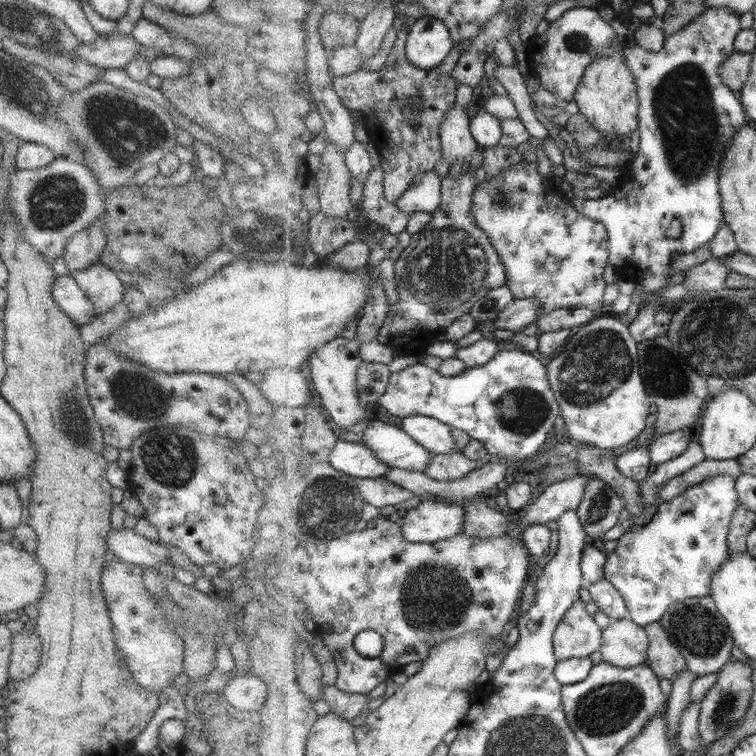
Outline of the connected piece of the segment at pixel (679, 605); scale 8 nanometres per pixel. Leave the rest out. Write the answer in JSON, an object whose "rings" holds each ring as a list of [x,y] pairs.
{"rings":[[[713,597],[688,598],[677,602],[666,610],[660,623],[667,634],[670,634],[671,642],[687,659],[688,668],[699,677],[719,672],[731,660],[731,652],[736,645],[734,635],[727,619],[719,612]]]}

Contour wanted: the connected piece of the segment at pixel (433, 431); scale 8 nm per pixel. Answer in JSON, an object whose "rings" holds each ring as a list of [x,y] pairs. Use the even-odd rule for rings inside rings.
{"rings":[[[429,416],[408,417],[402,419],[405,430],[416,442],[419,442],[432,456],[460,454],[452,427]]]}

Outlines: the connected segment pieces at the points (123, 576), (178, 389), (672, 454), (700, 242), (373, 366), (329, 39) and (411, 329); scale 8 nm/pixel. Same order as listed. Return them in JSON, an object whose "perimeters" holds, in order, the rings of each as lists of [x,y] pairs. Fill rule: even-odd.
{"perimeters":[[[[114,558],[104,564],[100,580],[113,627],[113,641],[124,656],[131,676],[137,685],[152,693],[170,686],[173,677],[183,672],[184,646],[182,638],[171,630],[169,620],[165,620],[159,608],[153,606],[152,598],[143,586],[143,572],[136,565]]],[[[98,342],[85,354],[83,376],[104,445],[119,450],[129,449],[145,430],[163,426],[183,426],[202,436],[227,437],[235,442],[252,436],[243,397],[221,375],[203,372],[165,374],[149,370],[117,356],[105,342]]],[[[679,430],[656,438],[648,446],[652,462],[655,466],[659,466],[679,458],[690,448],[691,442],[691,434],[686,430]]],[[[712,8],[699,21],[666,38],[665,47],[659,52],[647,51],[641,45],[625,46],[625,62],[631,68],[638,87],[641,139],[639,150],[627,165],[624,175],[631,176],[631,182],[637,186],[618,184],[612,188],[611,193],[599,199],[587,199],[578,193],[571,202],[577,211],[607,227],[610,235],[609,264],[615,268],[616,274],[624,280],[637,283],[637,286],[643,286],[637,317],[629,324],[631,334],[638,343],[667,335],[674,313],[680,305],[661,302],[661,299],[655,299],[657,296],[649,303],[649,294],[671,286],[669,270],[673,257],[695,252],[701,246],[711,243],[726,218],[719,184],[721,165],[729,141],[735,137],[739,127],[747,125],[749,118],[738,93],[727,87],[722,80],[719,68],[736,51],[735,38],[740,30],[739,14],[729,8]],[[673,220],[681,220],[685,229],[681,238],[672,240],[663,228],[667,228],[667,224]]],[[[363,362],[358,374],[359,398],[363,404],[378,402],[386,393],[389,386],[389,372],[387,364],[381,362]]],[[[330,9],[322,23],[324,46],[331,51],[345,45],[355,45],[361,26],[362,22],[357,22],[350,14],[341,15]]],[[[465,170],[459,178],[448,173],[442,179],[442,205],[432,214],[431,222],[422,233],[413,234],[409,245],[396,260],[399,303],[391,307],[377,341],[391,346],[399,356],[427,353],[413,350],[421,334],[431,338],[437,330],[449,328],[458,318],[471,312],[475,303],[490,290],[507,284],[507,267],[491,238],[471,215],[473,194],[476,190],[475,170]]]]}

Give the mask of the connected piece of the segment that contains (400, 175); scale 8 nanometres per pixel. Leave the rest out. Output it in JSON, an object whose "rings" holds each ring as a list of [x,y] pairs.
{"rings":[[[405,23],[384,65],[377,71],[357,70],[353,74],[334,77],[334,92],[348,109],[360,112],[369,141],[381,156],[384,193],[389,202],[397,201],[411,188],[418,174],[431,172],[444,158],[441,130],[447,112],[453,108],[458,83],[452,74],[435,69],[421,70],[407,56],[410,24]]]}

